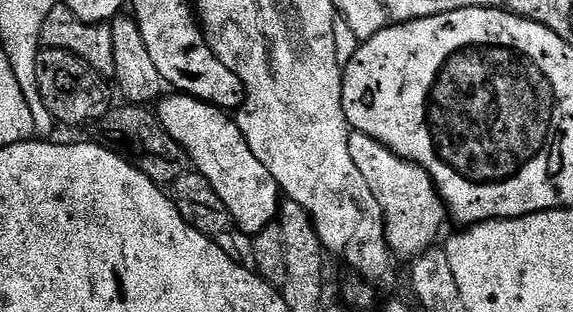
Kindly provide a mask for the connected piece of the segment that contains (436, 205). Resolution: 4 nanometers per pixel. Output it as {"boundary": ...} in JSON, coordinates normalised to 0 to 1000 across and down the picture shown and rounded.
{"boundary":[[[611,426],[609,471],[613,513],[620,513],[620,538],[634,551],[634,577],[640,577],[647,615],[654,615],[654,641],[661,641],[681,814],[693,833],[729,827],[740,801],[750,798],[761,779],[756,772],[763,760],[771,760],[770,721],[780,712],[777,647],[770,638],[763,593],[736,532],[700,506],[647,436]]]}

